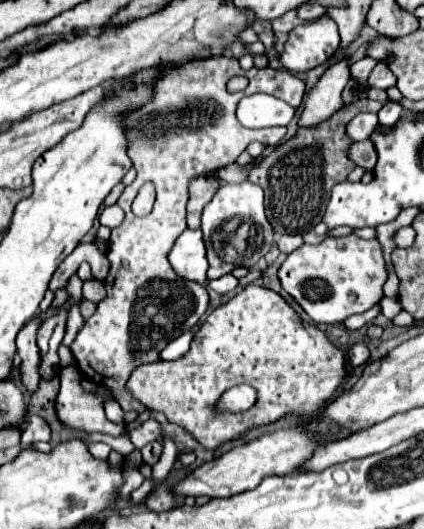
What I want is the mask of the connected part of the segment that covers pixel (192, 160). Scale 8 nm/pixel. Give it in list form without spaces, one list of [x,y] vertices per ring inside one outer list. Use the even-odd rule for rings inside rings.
[[[223,55],[223,57],[211,57],[205,61],[197,61],[197,63],[185,63],[179,69],[165,69],[163,75],[157,79],[157,83],[151,87],[153,87],[153,97],[141,109],[129,111],[127,121],[125,121],[127,155],[133,161],[133,167],[137,171],[137,179],[129,187],[125,187],[121,199],[117,201],[117,205],[125,211],[125,221],[113,229],[111,239],[109,239],[107,259],[111,263],[111,269],[109,269],[109,275],[105,277],[107,297],[97,303],[93,317],[89,317],[85,321],[85,327],[79,331],[77,339],[71,345],[71,351],[77,359],[79,371],[85,377],[89,377],[91,381],[95,381],[97,385],[105,385],[105,387],[113,389],[117,401],[121,403],[121,407],[125,411],[137,409],[139,413],[143,413],[145,407],[135,403],[133,397],[129,397],[129,393],[123,391],[125,381],[129,379],[131,371],[141,363],[157,361],[159,351],[175,337],[189,331],[201,319],[201,315],[207,311],[207,303],[209,303],[207,289],[195,281],[187,281],[187,279],[179,277],[169,263],[171,247],[175,245],[175,241],[183,233],[183,229],[187,229],[185,203],[189,199],[189,183],[193,179],[197,179],[199,175],[215,173],[221,167],[233,163],[251,141],[259,141],[265,147],[279,145],[286,135],[287,128],[279,126],[271,127],[271,129],[245,129],[235,117],[237,103],[245,95],[271,93],[273,97],[279,97],[289,105],[299,107],[303,100],[303,93],[305,93],[305,81],[301,81],[299,77],[291,75],[285,69],[271,69],[271,67],[257,69],[257,67],[253,67],[249,71],[243,71],[235,57]],[[235,75],[247,77],[249,85],[245,91],[229,93],[227,81]],[[145,181],[155,183],[157,201],[155,201],[153,211],[147,217],[135,217],[131,213],[131,203],[133,203],[139,187]]]

